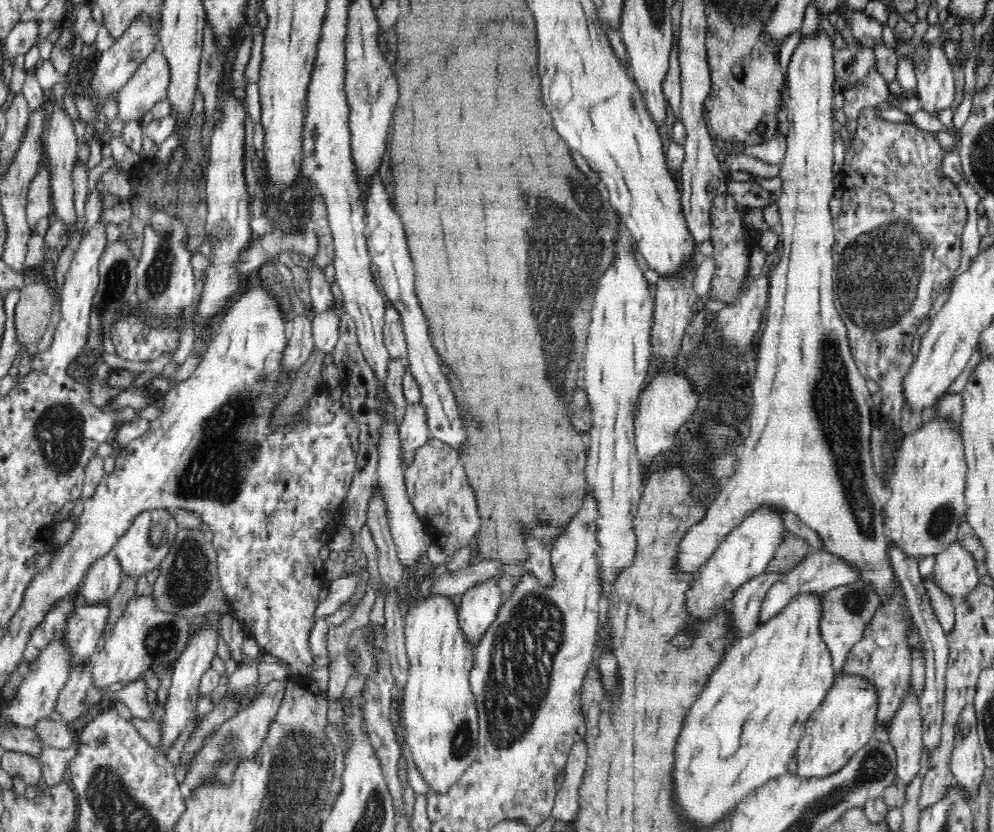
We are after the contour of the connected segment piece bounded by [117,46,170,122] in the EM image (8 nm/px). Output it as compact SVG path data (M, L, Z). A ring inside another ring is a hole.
M160 46L145 58L135 74L117 92L119 120L136 121L160 100L167 98L170 67Z

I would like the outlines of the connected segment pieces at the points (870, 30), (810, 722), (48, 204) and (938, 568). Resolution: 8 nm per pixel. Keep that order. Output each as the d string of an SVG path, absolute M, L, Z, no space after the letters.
M846 3L839 4L835 11L838 14L842 14L840 9L843 9L846 25L849 23L852 36L862 46L873 49L874 45L882 40L882 23L880 21L876 21L872 17L867 16L862 10L849 10L848 4Z
M835 672L832 688L816 711L805 720L803 735L794 753L797 756L797 774L804 778L822 778L838 772L855 752L862 748L876 730L878 697L875 687L854 675Z
M45 164L36 172L28 186L28 192L26 192L27 221L33 233L36 232L38 220L51 217L54 212L50 196L50 171Z
M955 541L935 558L933 575L936 585L946 592L953 602L966 600L978 584L976 561L967 549Z

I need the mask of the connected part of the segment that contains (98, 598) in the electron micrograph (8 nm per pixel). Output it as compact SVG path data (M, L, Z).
M112 550L89 566L88 572L80 586L79 592L87 604L107 602L119 589L123 572Z

